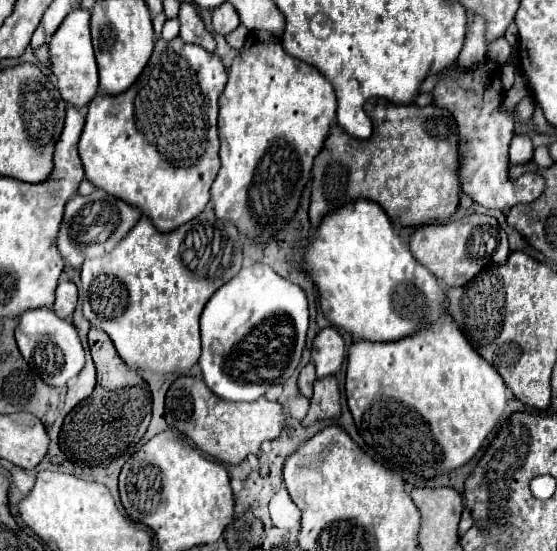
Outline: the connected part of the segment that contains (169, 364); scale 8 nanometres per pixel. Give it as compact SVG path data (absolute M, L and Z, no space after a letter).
M208 205L200 217L188 221L172 233L158 233L148 217L106 255L100 259L86 259L82 265L82 307L84 317L98 329L110 335L116 351L124 363L136 371L178 373L186 375L201 355L201 336L198 319L210 295L228 283L242 267L242 241L236 227L220 223Z

